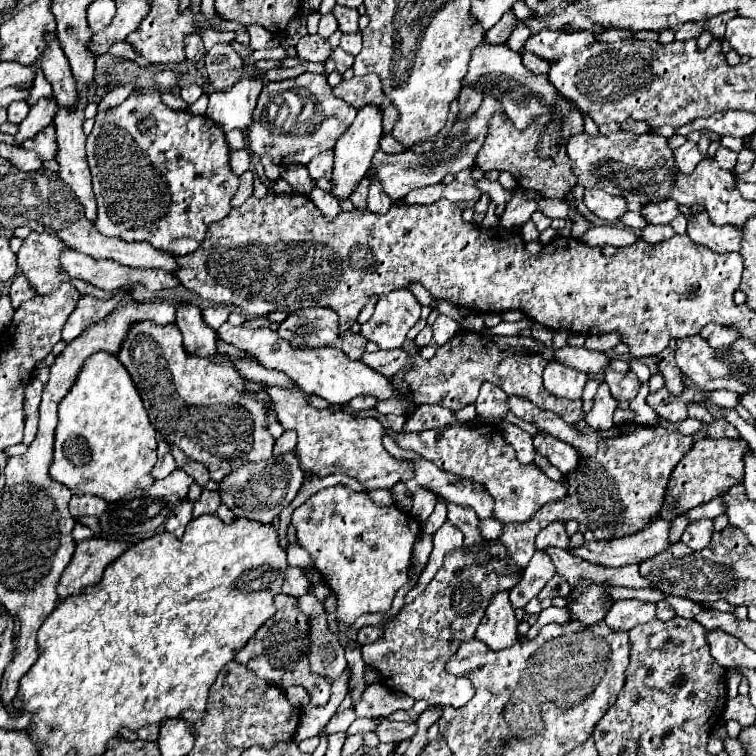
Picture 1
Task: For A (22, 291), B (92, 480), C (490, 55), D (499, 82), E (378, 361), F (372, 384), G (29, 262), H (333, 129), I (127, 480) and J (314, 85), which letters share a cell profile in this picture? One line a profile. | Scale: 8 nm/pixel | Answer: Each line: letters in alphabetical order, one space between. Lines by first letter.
A
B I
C D
E
F
G
H J

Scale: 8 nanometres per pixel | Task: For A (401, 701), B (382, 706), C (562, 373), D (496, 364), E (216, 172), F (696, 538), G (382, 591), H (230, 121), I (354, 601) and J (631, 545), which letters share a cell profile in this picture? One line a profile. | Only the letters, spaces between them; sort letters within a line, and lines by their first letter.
A B
C
D
E
F
G I
H
J

